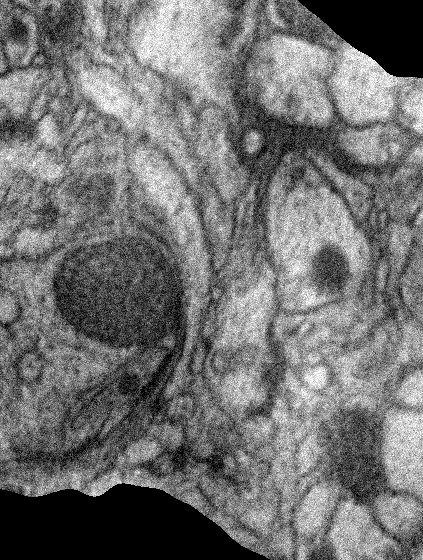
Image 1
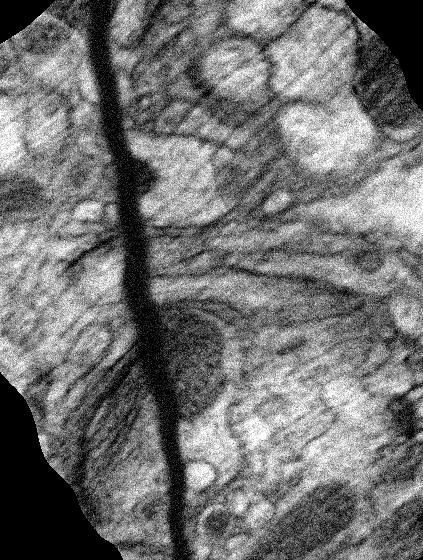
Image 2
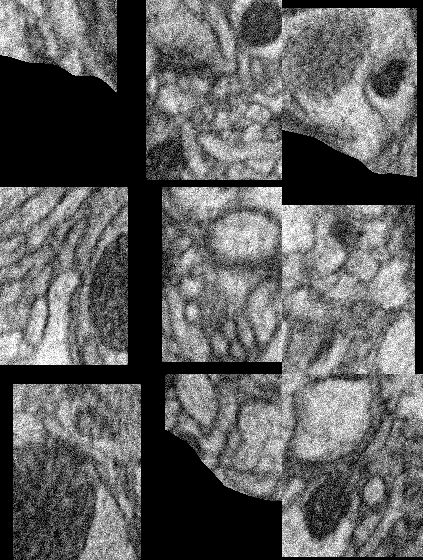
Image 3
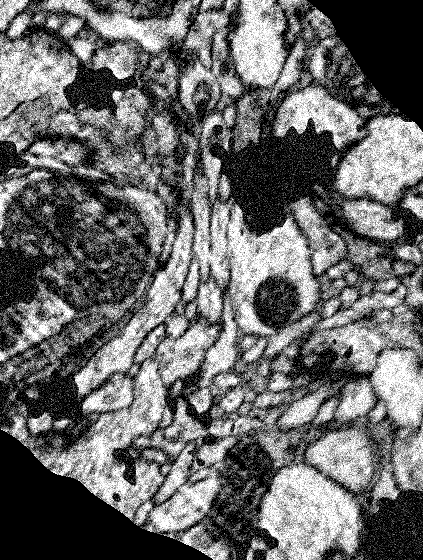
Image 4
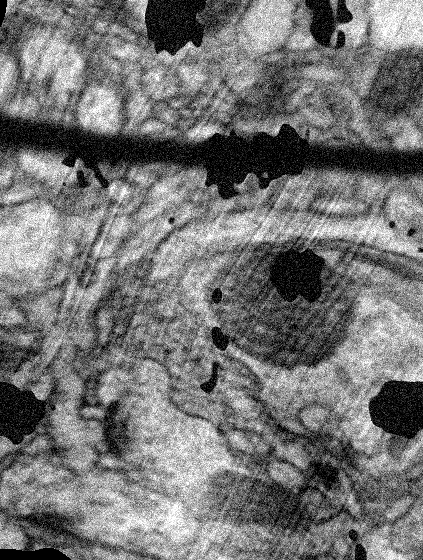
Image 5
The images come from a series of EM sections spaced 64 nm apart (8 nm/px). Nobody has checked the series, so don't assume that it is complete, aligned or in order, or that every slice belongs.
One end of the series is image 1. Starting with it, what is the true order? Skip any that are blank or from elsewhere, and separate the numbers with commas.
1, 2, 5, 4, 3

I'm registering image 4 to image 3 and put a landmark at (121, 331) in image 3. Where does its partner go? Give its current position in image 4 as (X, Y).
(72, 287)

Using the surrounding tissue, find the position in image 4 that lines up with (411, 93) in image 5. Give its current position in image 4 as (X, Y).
(230, 470)

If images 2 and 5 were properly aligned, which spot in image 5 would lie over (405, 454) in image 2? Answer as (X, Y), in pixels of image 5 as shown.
(130, 476)

